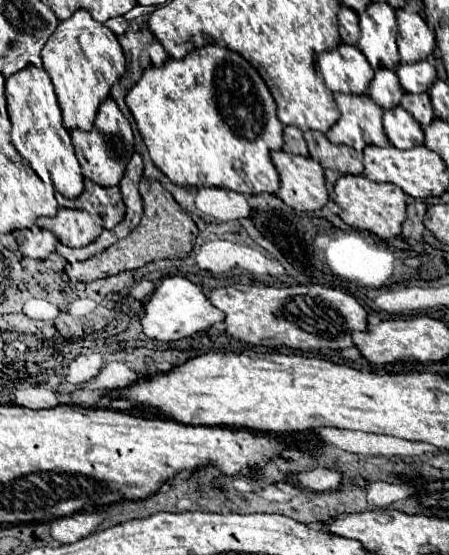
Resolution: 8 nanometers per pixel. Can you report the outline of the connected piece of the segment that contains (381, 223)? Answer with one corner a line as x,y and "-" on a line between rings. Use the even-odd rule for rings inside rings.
343,175
335,183
335,203
341,207
339,217
355,227
369,233
375,233
381,239
391,239
401,233
401,225
405,221
407,195
391,183
373,183
363,175

